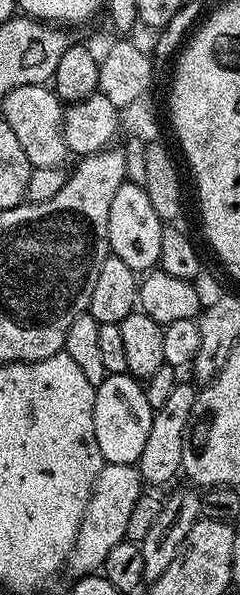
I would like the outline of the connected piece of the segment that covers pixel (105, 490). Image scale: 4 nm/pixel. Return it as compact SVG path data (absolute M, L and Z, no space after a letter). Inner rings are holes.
M135 463L103 464L101 473L93 485L91 500L81 521L81 529L77 531L75 544L67 558L66 570L72 571L72 576L82 577L98 572L105 557L109 557L109 549L127 539L129 517L144 487L145 484L139 477L139 468Z

